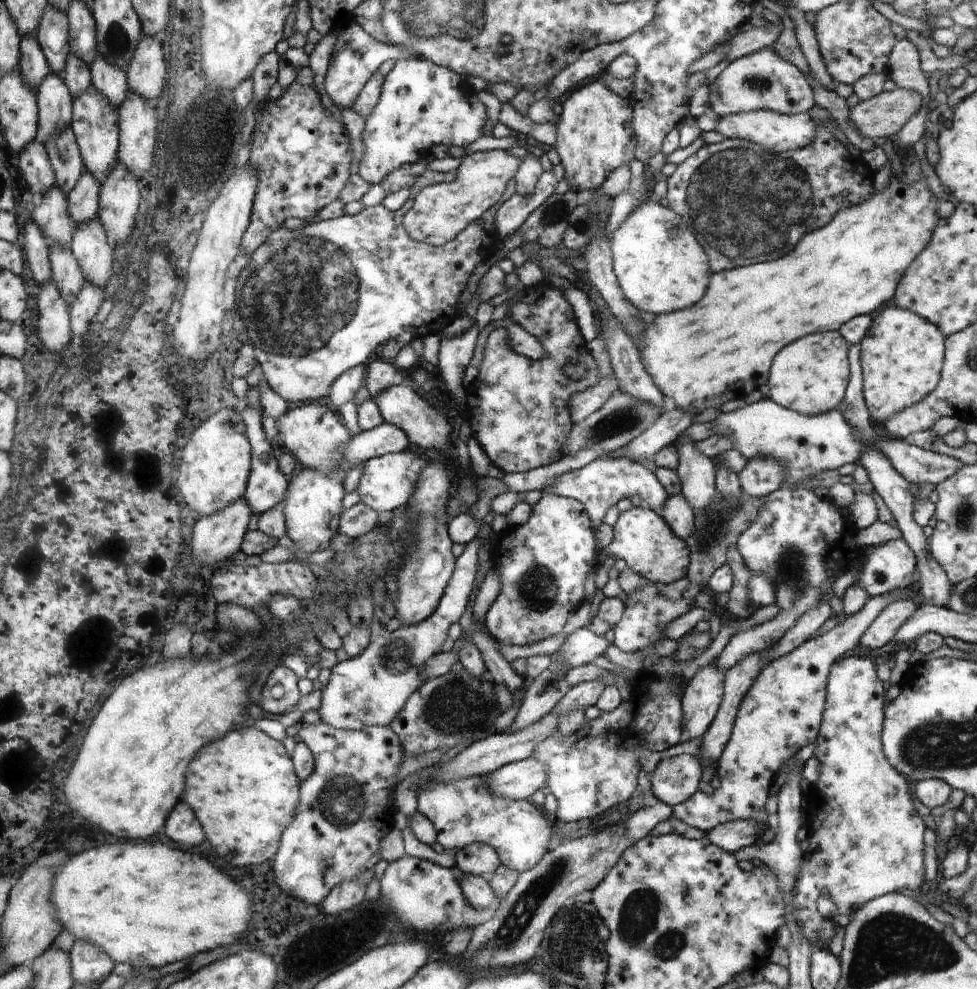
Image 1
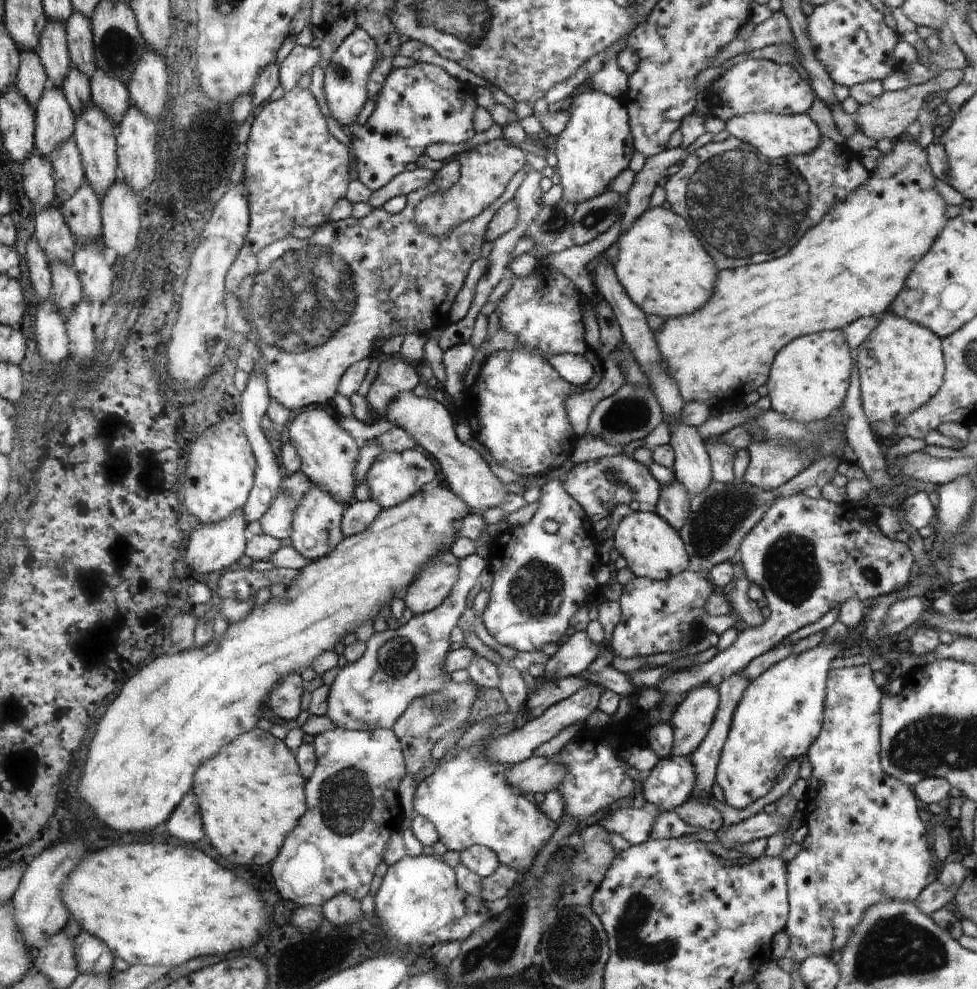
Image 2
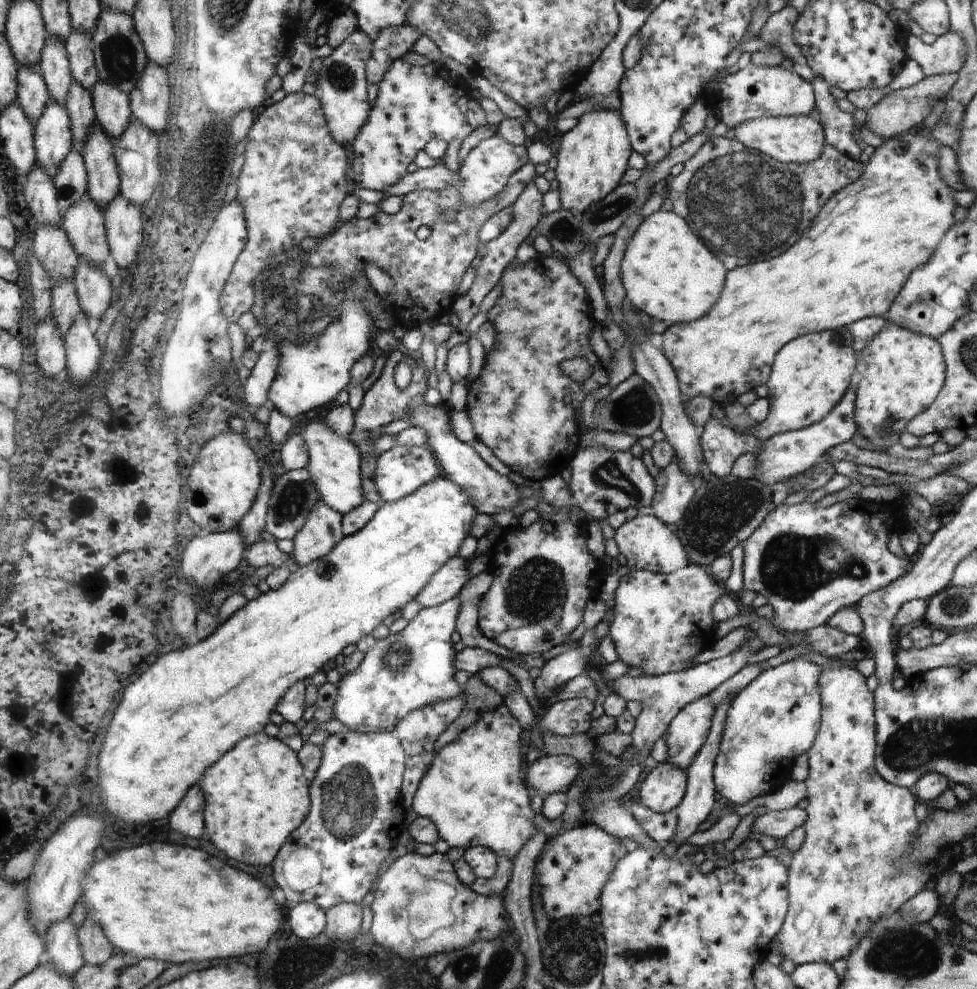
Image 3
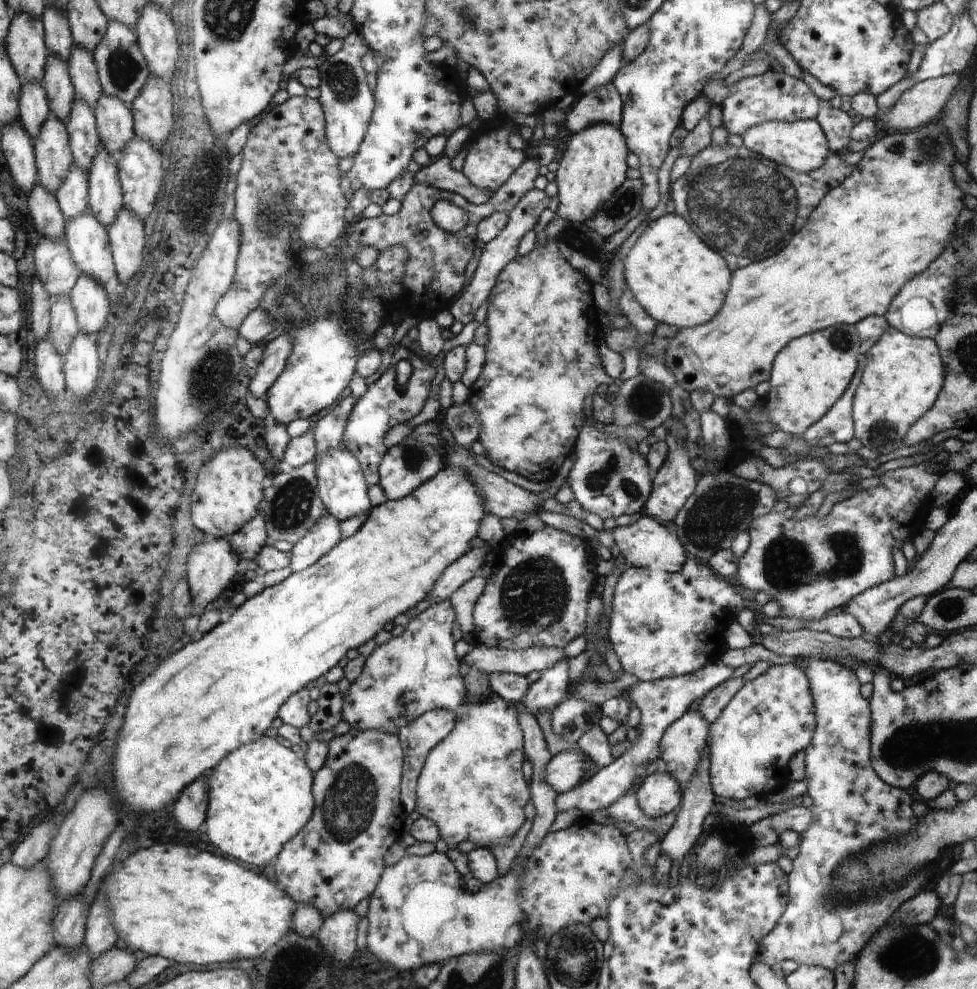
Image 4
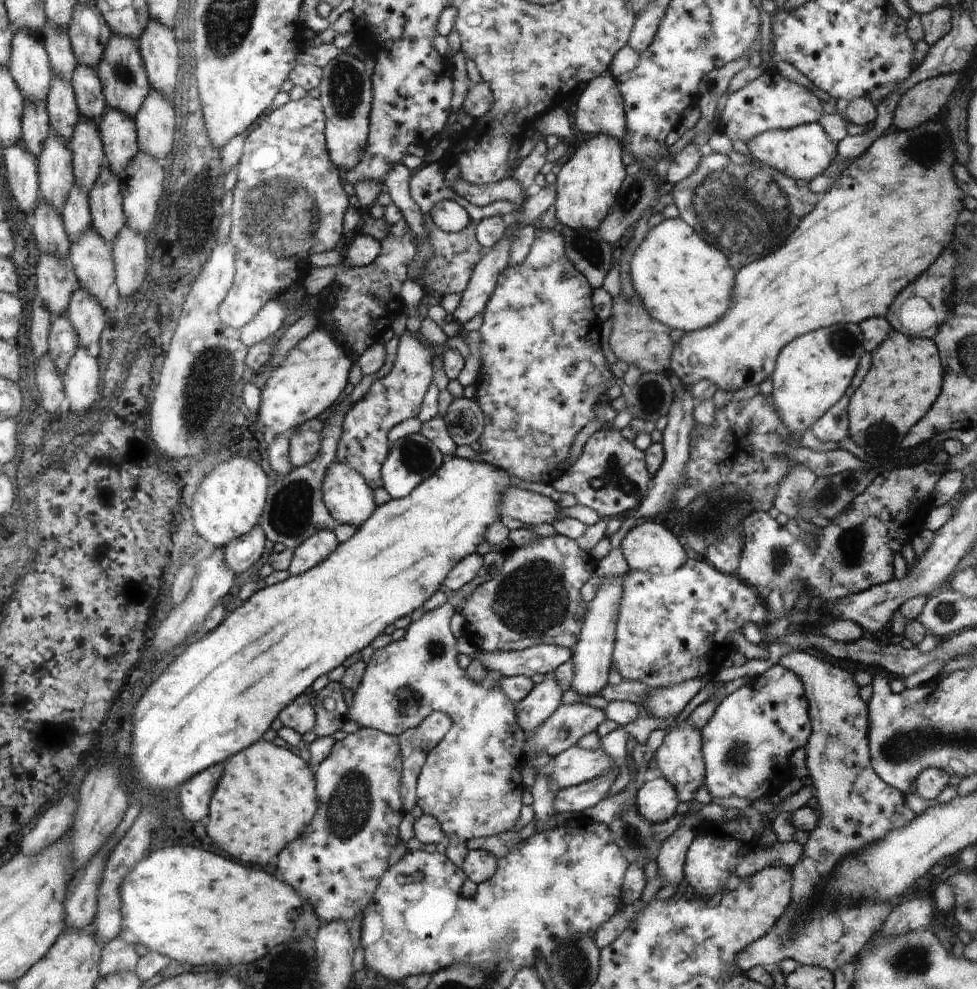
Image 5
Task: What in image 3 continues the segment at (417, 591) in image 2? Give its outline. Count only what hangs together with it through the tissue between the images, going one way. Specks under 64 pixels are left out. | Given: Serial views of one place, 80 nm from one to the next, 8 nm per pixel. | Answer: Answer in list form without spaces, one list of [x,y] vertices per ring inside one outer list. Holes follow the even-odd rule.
[[[456,557],[449,560],[440,571],[436,572],[430,583],[420,592],[415,600],[424,607],[435,607],[458,596],[461,588],[470,579],[470,558]]]

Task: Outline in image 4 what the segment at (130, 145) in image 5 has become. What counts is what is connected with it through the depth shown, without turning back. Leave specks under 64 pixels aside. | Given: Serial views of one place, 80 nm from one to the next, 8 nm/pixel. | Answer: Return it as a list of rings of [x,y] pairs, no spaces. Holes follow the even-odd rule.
[[[103,94],[93,111],[96,113],[101,144],[117,159],[118,154],[135,137],[132,108],[117,97]]]

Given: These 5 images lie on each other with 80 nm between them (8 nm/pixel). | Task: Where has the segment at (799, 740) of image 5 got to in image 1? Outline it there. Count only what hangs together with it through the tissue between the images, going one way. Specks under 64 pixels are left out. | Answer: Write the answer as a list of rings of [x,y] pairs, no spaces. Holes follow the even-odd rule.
[[[907,587],[886,595],[869,597],[860,612],[851,617],[845,617],[844,622],[840,622],[830,631],[817,638],[808,639],[791,653],[762,667],[756,680],[754,680],[740,703],[734,728],[726,748],[719,758],[716,772],[720,780],[720,787],[711,796],[706,795],[701,790],[696,791],[686,802],[671,807],[673,816],[678,818],[678,820],[682,820],[682,822],[686,822],[688,826],[703,830],[705,833],[722,823],[756,819],[757,823],[762,823],[765,826],[757,838],[758,841],[766,831],[766,826],[768,826],[768,815],[764,806],[766,800],[768,800],[769,787],[774,781],[774,776],[780,772],[789,759],[792,759],[797,754],[797,751],[817,740],[819,726],[823,721],[827,680],[832,665],[838,659],[844,657],[846,652],[856,648],[856,645],[861,642],[862,635],[866,632],[866,629],[892,601],[899,597],[900,599],[910,599],[912,598],[911,596],[912,591]]]

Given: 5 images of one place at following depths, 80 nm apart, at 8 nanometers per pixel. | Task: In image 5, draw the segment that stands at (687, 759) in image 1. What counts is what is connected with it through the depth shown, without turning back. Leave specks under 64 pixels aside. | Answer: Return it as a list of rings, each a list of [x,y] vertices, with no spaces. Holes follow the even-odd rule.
[[[650,774],[635,798],[637,811],[652,824],[664,822],[683,809],[674,787],[659,774]]]

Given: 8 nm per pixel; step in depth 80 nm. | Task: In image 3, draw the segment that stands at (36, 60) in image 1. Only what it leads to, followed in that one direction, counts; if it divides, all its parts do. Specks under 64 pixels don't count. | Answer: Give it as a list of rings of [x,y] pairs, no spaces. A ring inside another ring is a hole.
[[[30,66],[20,67],[18,100],[16,102],[34,126],[45,112],[50,100],[52,100],[52,97],[40,69]]]

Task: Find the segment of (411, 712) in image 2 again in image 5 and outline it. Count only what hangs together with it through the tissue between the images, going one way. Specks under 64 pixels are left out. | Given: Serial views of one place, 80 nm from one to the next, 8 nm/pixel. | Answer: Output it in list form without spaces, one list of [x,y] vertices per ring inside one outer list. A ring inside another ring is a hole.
[[[434,711],[417,727],[397,736],[405,759],[401,793],[407,812],[416,804],[416,780],[427,754],[444,738],[451,726],[451,718],[446,713]]]

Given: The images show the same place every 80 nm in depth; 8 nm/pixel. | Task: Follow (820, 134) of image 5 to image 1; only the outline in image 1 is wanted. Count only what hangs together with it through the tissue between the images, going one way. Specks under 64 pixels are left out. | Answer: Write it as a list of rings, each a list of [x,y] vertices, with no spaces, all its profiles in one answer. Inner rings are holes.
[[[762,109],[720,117],[715,130],[726,139],[744,139],[760,145],[767,153],[772,154],[808,147],[817,135],[817,127],[807,112],[787,115]]]

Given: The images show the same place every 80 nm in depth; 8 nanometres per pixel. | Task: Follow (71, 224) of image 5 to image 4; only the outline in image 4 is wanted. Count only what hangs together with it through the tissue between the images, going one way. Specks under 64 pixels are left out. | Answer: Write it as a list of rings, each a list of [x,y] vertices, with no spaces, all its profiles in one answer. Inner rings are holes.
[[[73,165],[69,178],[56,191],[57,203],[67,222],[82,216],[89,208],[87,175],[80,167]]]

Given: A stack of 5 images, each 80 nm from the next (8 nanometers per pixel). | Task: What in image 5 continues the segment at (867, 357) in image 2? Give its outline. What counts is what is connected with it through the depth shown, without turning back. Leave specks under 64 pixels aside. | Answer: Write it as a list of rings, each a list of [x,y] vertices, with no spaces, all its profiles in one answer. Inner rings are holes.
[[[890,332],[887,340],[876,349],[871,352],[871,367],[868,370],[860,388],[855,390],[855,393],[851,396],[849,402],[849,436],[851,439],[864,450],[864,452],[870,452],[874,456],[884,456],[884,458],[890,458],[890,454],[895,453],[901,448],[902,439],[908,434],[910,428],[914,426],[928,411],[929,408],[934,404],[934,401],[940,394],[940,389],[943,383],[943,368],[941,358],[939,357],[939,350],[936,343],[932,339],[914,339],[905,337],[902,333]]]

